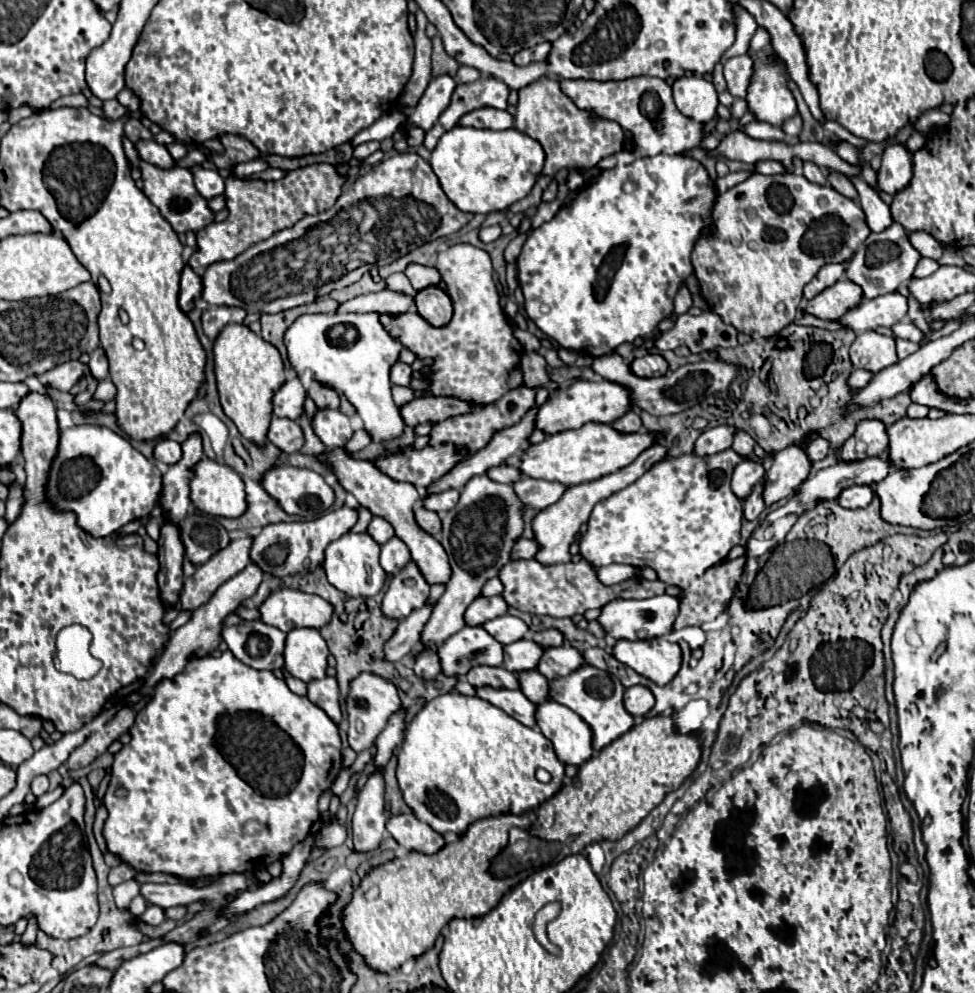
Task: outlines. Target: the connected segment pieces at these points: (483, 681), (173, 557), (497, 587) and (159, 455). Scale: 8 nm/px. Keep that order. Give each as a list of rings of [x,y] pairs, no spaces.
[[[473,667],[467,675],[467,681],[473,687],[493,687],[493,689],[519,689],[515,673],[505,667]]]
[[[165,521],[161,525],[161,535],[159,535],[161,571],[157,575],[161,599],[165,605],[177,605],[179,601],[179,593],[183,587],[183,571],[181,571],[183,557],[185,557],[185,549],[179,537],[179,527],[169,525],[169,521]]]
[[[499,577],[489,579],[489,581],[483,585],[483,589],[481,589],[481,595],[483,595],[483,597],[493,597],[493,595],[501,595],[501,593],[503,593],[503,585],[501,585]]]
[[[163,439],[155,445],[155,459],[165,465],[173,465],[181,459],[181,445],[171,439]]]

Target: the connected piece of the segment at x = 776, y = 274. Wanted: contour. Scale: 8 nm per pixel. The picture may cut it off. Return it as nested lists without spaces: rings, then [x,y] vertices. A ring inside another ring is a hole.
[[[801,171],[779,175],[751,173],[743,183],[717,195],[711,219],[715,231],[707,235],[707,229],[703,229],[691,251],[691,263],[701,295],[713,313],[753,339],[773,337],[787,327],[797,315],[803,287],[817,275],[817,271],[827,263],[847,261],[871,233],[865,223],[865,213],[855,201],[843,197],[831,185],[807,181]]]

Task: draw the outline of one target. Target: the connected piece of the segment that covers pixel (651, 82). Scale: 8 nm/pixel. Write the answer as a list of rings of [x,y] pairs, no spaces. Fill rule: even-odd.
[[[640,76],[625,81],[569,81],[559,79],[561,91],[583,111],[595,113],[603,119],[615,121],[621,129],[631,131],[635,137],[635,157],[653,157],[657,153],[677,155],[687,149],[699,147],[703,125],[689,119],[675,107],[672,89],[659,77]],[[651,103],[659,103],[661,111],[649,117]]]

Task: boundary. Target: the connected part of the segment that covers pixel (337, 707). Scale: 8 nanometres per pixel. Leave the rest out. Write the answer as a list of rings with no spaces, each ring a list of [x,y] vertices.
[[[323,677],[309,683],[309,701],[321,707],[333,723],[341,721],[341,703],[339,703],[339,685],[335,677]]]

